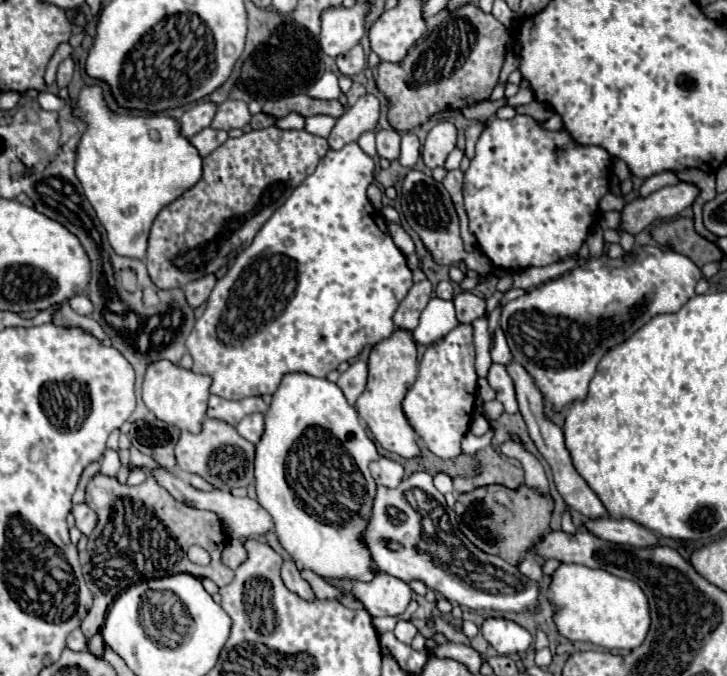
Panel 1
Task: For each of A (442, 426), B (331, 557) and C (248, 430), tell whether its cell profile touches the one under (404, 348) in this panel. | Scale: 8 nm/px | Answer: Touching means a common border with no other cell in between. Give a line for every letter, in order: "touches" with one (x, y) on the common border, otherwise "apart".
A: touches (403, 409)
B: touches (366, 428)
C: apart

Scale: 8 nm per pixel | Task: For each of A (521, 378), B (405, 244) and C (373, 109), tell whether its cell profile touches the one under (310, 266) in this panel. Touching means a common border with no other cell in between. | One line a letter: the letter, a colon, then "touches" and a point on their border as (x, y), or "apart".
A: apart
B: touches (393, 240)
C: touches (343, 145)

